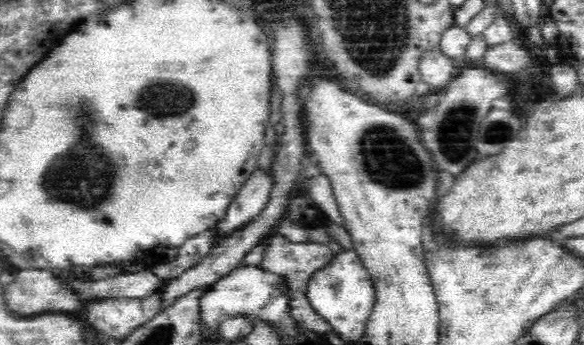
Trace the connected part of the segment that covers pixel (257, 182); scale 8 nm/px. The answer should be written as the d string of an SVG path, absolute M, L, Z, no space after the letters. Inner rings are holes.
M255 167L253 174L247 178L243 188L226 210L226 215L218 222L216 230L221 236L241 228L255 218L269 199L272 188L272 176L263 168Z

